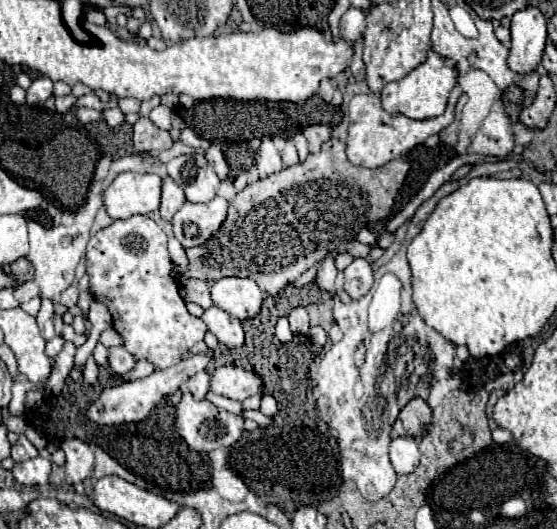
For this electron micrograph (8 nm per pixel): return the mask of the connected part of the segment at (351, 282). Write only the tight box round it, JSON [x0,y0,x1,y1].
[343,259,373,299]

